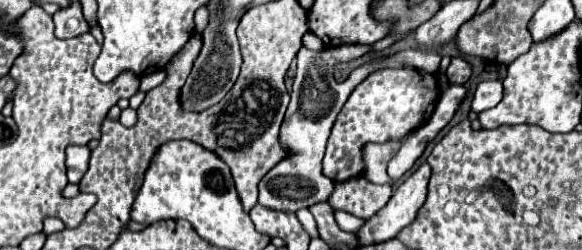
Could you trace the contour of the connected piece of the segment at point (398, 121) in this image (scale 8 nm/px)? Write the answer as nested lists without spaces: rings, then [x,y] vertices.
[[[384,69],[370,74],[361,82],[344,108],[340,110],[324,156],[324,176],[334,182],[344,182],[364,174],[362,148],[370,142],[386,144],[402,140],[418,126],[426,124],[438,102],[438,78],[421,70]]]

